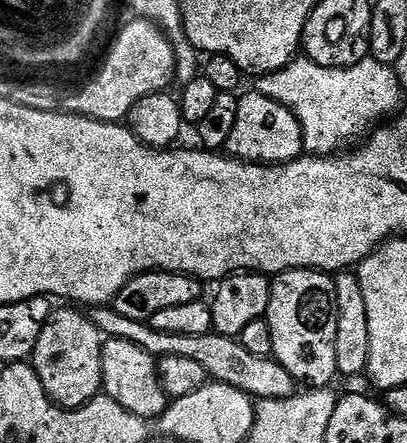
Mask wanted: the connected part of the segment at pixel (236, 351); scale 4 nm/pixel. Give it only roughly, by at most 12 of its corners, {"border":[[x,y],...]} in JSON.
{"border":[[112,305],[89,319],[106,339],[150,355],[188,357],[251,400],[293,399],[296,380],[237,338],[160,333]]}

